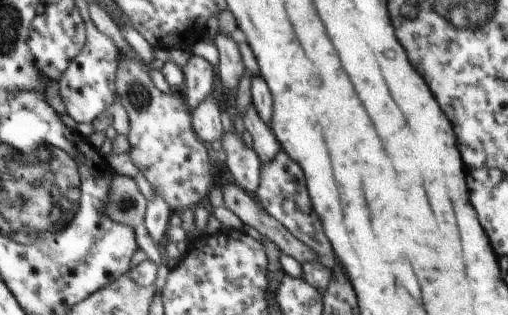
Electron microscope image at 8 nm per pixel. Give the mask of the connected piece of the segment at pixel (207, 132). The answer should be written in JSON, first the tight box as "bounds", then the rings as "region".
{"bounds":[191,99,223,143],"region":[[[205,99],[191,112],[192,128],[198,139],[212,143],[223,136],[221,110],[212,99]]]}

